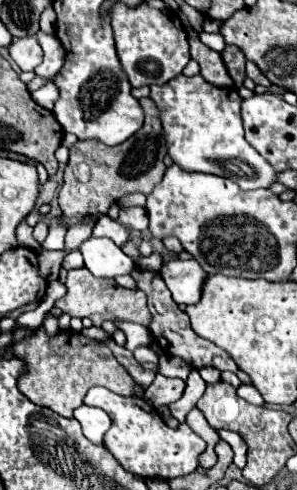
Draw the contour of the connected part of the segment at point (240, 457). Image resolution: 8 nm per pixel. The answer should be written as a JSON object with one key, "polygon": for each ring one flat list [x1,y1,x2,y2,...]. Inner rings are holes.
{"polygon":[[227,429,219,431,219,435,221,435,223,441,227,441,227,443,231,445,231,449,233,449,233,453,235,453,233,463,235,463,239,469,243,469,243,467,245,467,245,451,247,451,247,443,245,443,245,439,243,439,239,433,235,433,235,431,227,431]]}

